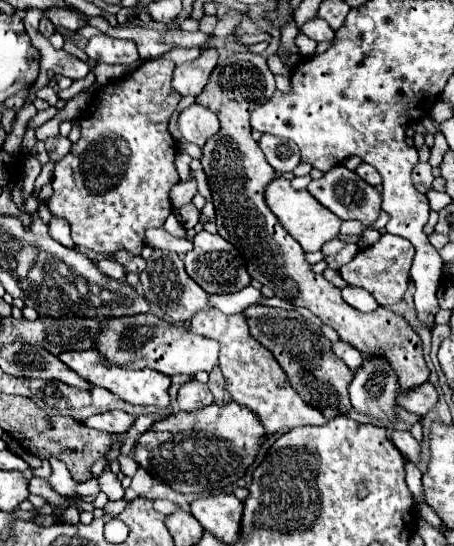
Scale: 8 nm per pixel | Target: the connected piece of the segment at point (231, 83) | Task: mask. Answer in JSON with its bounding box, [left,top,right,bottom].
[196,52,430,388]

